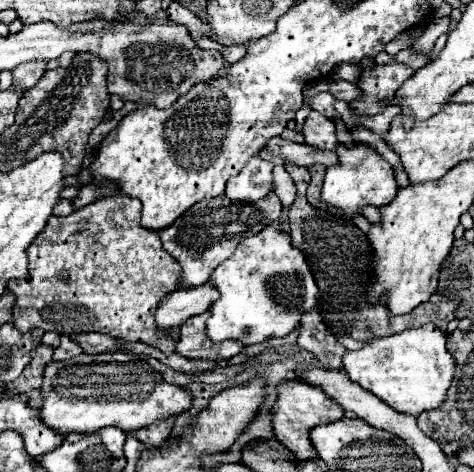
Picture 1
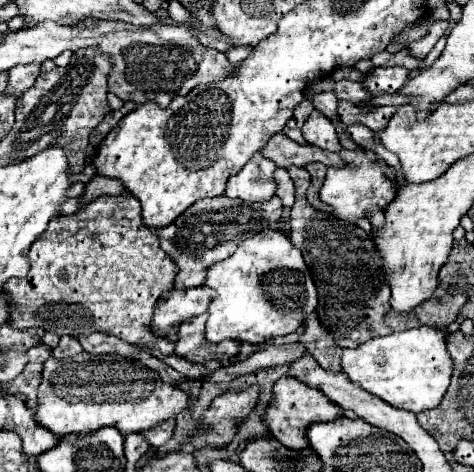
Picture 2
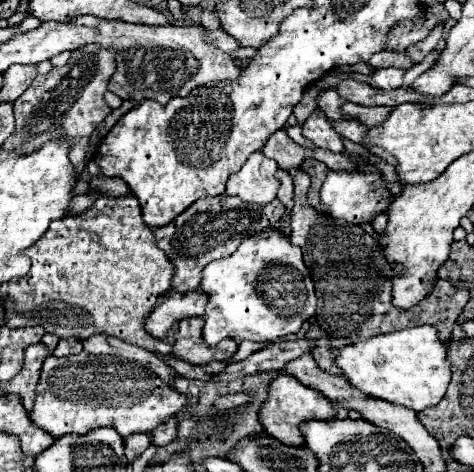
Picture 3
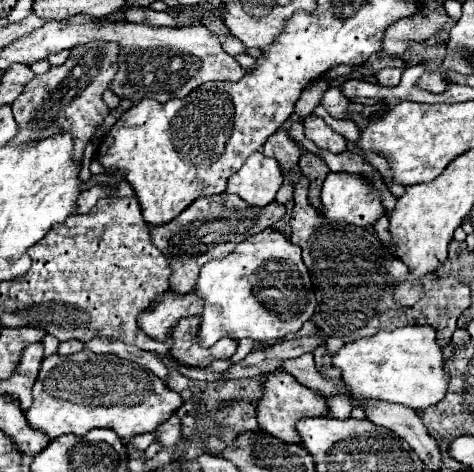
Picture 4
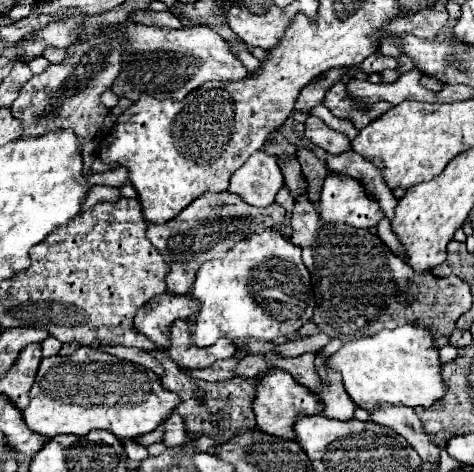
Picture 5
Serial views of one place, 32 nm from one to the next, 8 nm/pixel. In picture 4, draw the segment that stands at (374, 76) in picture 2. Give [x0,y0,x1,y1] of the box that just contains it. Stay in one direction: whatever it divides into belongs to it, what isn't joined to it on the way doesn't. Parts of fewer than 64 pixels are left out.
[376,68,402,86]

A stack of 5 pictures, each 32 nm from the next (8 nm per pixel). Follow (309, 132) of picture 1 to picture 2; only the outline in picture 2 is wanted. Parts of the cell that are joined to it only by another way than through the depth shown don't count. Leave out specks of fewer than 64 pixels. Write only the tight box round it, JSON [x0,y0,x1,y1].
[302,110,342,152]

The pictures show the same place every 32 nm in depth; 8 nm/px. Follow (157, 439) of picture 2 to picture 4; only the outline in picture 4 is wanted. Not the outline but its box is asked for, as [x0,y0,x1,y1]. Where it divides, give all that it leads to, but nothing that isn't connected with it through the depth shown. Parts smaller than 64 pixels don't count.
[158,414,184,446]

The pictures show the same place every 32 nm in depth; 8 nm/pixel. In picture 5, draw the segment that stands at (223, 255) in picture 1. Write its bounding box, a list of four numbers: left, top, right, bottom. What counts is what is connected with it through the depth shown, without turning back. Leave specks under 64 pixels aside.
[146,192,284,294]

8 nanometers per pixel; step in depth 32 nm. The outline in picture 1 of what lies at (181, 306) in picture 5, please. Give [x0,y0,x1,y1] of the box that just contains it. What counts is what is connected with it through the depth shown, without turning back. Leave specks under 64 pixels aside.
[156,284,218,338]

